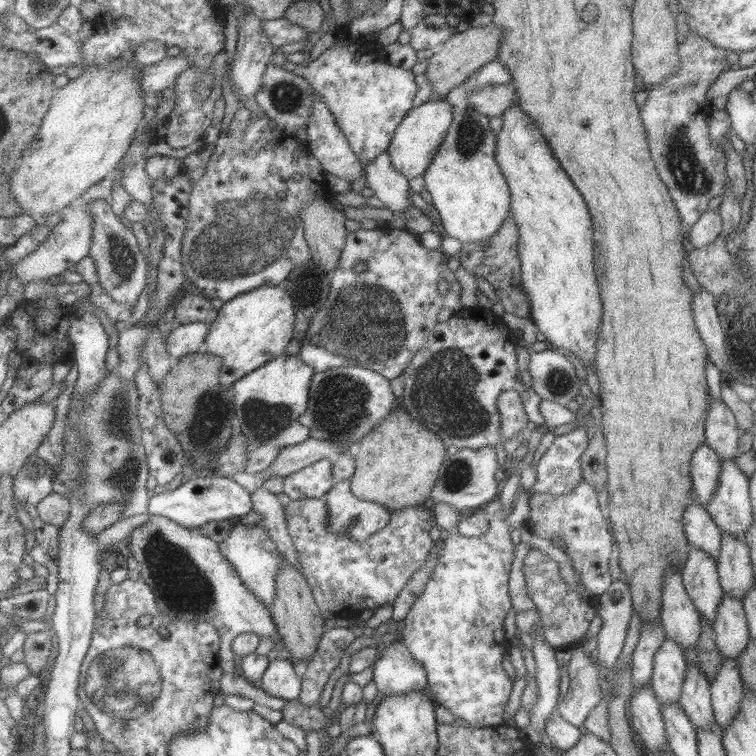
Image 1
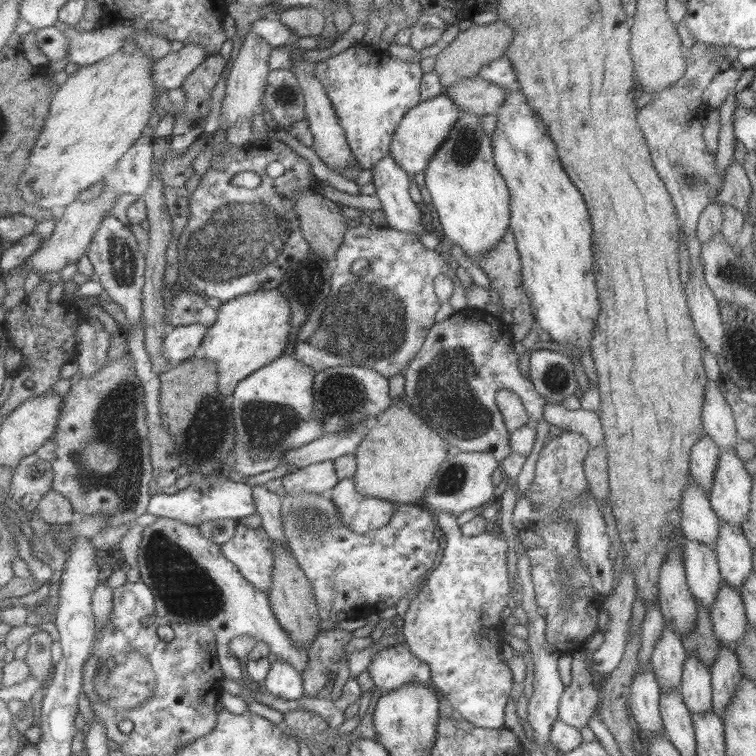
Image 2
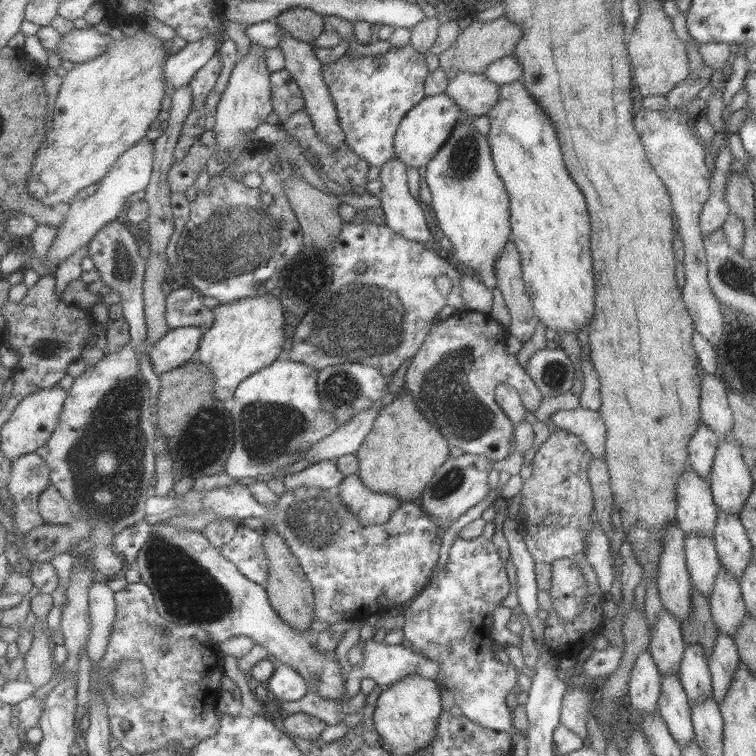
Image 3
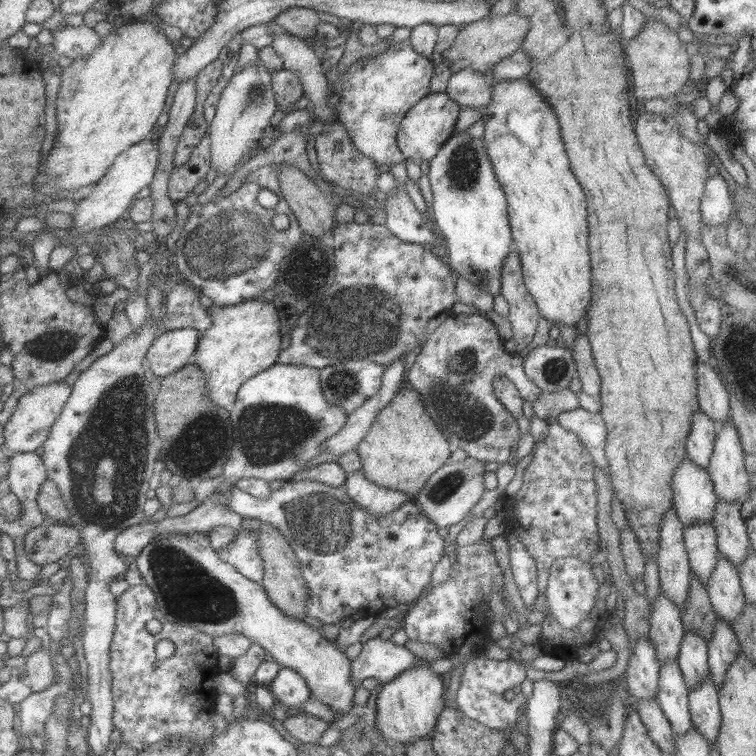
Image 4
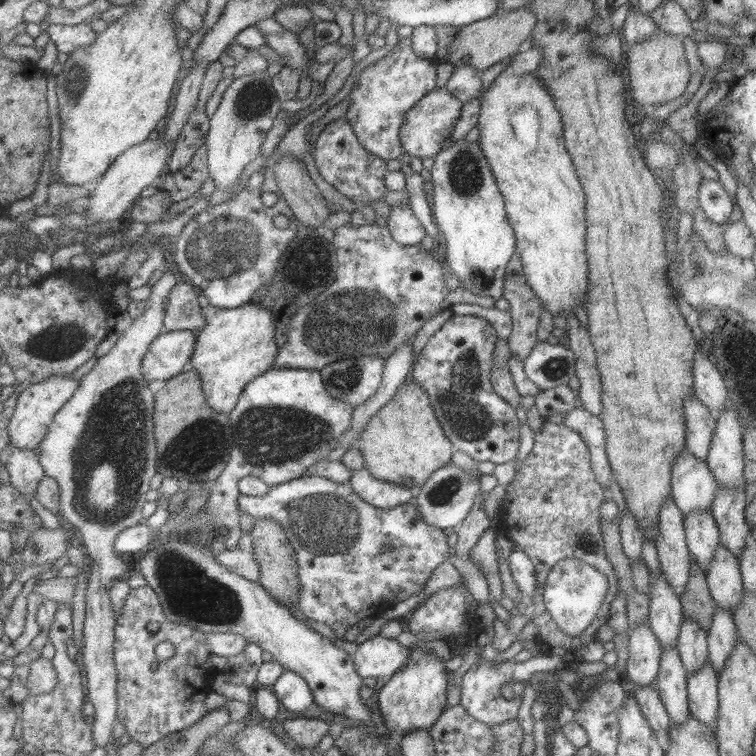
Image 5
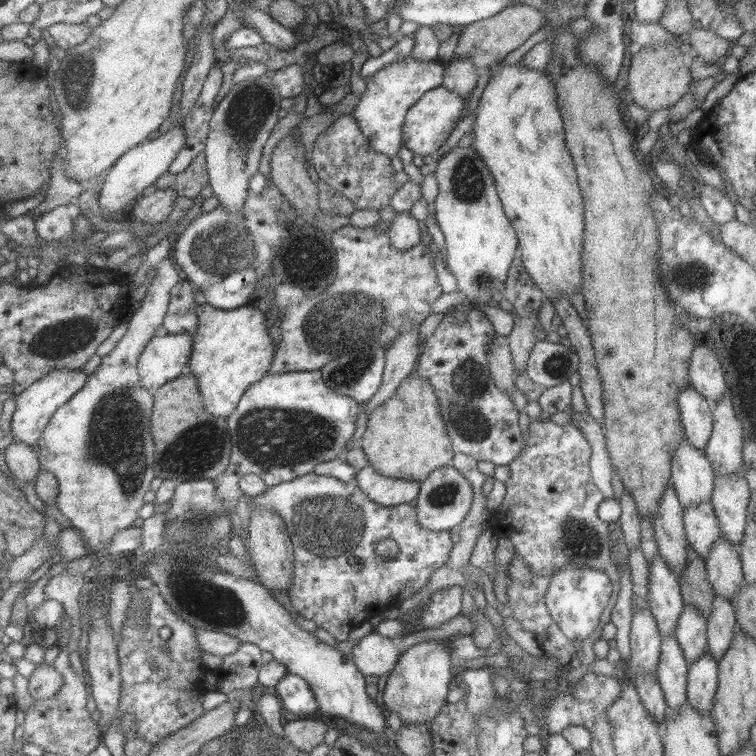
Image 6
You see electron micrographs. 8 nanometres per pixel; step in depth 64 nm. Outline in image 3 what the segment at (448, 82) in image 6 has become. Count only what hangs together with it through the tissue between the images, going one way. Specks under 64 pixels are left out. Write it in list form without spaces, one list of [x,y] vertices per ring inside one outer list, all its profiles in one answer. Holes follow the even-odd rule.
[[[460,72],[448,81],[444,93],[462,112],[479,117],[493,109],[499,98],[499,87],[483,73]]]

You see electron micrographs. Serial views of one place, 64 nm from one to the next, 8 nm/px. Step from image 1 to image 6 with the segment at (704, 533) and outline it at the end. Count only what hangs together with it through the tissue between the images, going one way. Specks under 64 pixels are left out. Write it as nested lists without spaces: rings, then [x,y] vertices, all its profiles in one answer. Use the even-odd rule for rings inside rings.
[[[683,438],[673,452],[670,464],[670,483],[679,504],[685,509],[709,501],[715,477],[705,454],[691,447]]]

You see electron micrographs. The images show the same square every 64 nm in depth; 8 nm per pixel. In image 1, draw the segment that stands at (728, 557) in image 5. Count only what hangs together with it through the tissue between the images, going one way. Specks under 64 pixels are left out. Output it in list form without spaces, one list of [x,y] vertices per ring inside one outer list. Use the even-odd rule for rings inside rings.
[[[723,593],[712,629],[716,649],[722,658],[737,659],[750,641],[742,601]]]

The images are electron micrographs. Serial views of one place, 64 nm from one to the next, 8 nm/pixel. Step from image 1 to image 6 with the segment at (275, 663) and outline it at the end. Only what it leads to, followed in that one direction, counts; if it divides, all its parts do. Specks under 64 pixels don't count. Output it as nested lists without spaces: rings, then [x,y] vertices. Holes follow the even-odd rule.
[[[286,674],[275,689],[284,708],[293,714],[311,714],[320,708],[310,682],[298,674]]]

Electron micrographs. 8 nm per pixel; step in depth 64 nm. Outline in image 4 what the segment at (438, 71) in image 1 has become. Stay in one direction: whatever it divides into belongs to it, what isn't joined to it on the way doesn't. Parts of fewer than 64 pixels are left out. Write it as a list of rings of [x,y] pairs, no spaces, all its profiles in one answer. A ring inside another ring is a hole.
[[[514,11],[493,18],[484,16],[475,22],[467,23],[458,32],[451,46],[441,53],[442,62],[448,65],[451,74],[459,72],[462,68],[470,68],[479,73],[487,72],[504,56],[509,56],[520,48],[527,29],[528,18],[519,16]]]

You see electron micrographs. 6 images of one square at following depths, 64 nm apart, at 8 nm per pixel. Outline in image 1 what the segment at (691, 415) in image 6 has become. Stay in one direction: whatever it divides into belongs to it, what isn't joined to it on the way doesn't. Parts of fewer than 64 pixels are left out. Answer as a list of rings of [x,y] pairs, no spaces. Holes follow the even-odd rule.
[[[705,442],[695,449],[691,456],[692,494],[701,506],[711,500],[721,474],[721,460]]]

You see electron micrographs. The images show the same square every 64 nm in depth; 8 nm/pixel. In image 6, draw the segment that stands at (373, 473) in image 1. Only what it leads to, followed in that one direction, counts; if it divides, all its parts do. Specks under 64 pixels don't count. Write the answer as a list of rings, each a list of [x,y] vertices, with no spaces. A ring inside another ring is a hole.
[[[408,375],[383,404],[367,414],[366,419],[366,433],[358,444],[367,454],[368,464],[379,474],[423,481],[433,470],[451,464],[452,445],[439,416],[433,389],[425,379]]]

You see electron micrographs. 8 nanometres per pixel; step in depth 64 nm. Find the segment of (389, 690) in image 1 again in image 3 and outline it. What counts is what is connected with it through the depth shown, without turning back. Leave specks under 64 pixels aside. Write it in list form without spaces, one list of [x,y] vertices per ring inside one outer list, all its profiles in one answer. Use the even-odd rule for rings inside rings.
[[[369,638],[365,640],[364,648],[366,650],[364,663],[358,667],[353,667],[349,672],[347,680],[345,680],[346,693],[344,694],[344,700],[326,699],[321,696],[321,694],[318,695],[316,691],[309,690],[306,696],[300,698],[298,701],[286,701],[277,698],[282,709],[289,714],[309,713],[324,720],[329,726],[337,726],[337,724],[341,724],[341,722],[345,720],[347,702],[349,702],[351,698],[355,698],[357,694],[361,694],[361,680],[363,680],[363,678],[371,678],[381,690],[385,690],[388,686],[395,685],[396,682],[410,676],[410,674],[418,674],[421,678],[428,678],[429,680],[436,677],[438,664],[436,664],[434,660],[429,660],[418,655],[418,653],[415,653],[410,648],[403,647],[401,643],[387,645],[382,642],[374,642],[372,638]]]

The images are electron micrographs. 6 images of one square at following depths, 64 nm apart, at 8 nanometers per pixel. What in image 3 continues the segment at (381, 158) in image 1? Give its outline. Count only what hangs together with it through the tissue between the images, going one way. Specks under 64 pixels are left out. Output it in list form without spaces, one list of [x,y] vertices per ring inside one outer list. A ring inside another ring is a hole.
[[[389,159],[379,167],[376,180],[379,180],[380,184],[380,190],[377,196],[385,215],[385,225],[406,239],[422,243],[432,240],[431,233],[429,233],[429,228],[427,228],[425,218],[423,217],[423,210],[421,210],[419,203],[409,195],[409,191],[407,190],[406,166],[397,159]]]

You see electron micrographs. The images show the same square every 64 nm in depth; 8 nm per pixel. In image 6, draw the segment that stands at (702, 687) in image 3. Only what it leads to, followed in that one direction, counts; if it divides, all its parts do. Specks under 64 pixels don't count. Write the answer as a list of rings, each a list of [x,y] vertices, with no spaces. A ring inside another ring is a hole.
[[[684,604],[674,637],[685,660],[695,662],[706,651],[706,621],[690,604]]]

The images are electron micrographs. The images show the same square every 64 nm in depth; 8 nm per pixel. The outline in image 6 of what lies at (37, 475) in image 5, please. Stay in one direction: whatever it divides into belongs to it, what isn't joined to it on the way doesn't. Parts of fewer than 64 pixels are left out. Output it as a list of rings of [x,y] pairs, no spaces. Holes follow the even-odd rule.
[[[15,441],[5,452],[7,466],[14,478],[35,486],[42,471],[40,458],[30,445]]]

